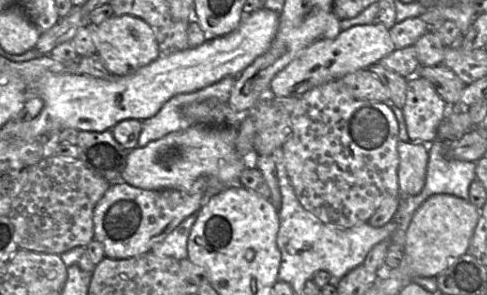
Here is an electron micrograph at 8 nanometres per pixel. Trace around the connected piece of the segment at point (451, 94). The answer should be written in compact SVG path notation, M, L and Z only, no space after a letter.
M443 65L421 66L416 76L431 82L447 105L457 103L466 84L449 68Z

